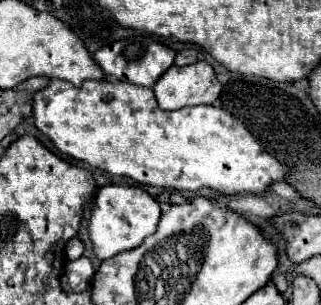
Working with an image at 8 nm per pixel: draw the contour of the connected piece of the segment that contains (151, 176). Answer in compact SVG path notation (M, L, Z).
M50 80L50 84L44 90L38 90L38 94L34 94L34 104L32 104L32 114L34 114L34 126L46 134L54 146L62 152L68 154L80 162L86 162L94 168L106 170L108 174L118 174L118 176L128 176L140 184L152 184L152 186L160 186L160 188L174 188L174 190L198 190L202 186L214 188L222 194L262 194L274 180L284 180L288 174L288 168L284 164L280 164L274 156L270 156L260 142L248 132L248 128L236 120L234 116L230 116L226 110L222 108L214 108L214 106L190 106L190 108L182 108L178 112L164 112L158 108L156 98L152 88L142 88L142 86L134 86L128 82L112 82L112 80L84 80L80 88L76 88L70 82L64 80Z

